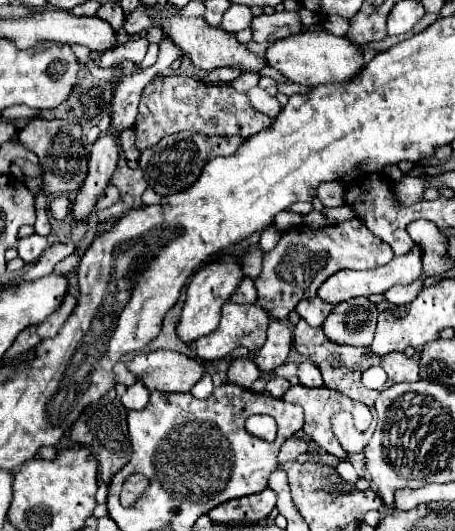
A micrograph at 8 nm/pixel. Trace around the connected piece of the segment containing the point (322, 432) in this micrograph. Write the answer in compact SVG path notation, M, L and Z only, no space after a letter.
M296 384L296 386L290 386L282 398L286 402L290 402L290 404L298 404L298 406L304 408L304 428L302 428L304 434L308 438L312 438L322 450L326 450L326 452L330 452L330 454L334 454L334 456L338 456L342 460L346 458L346 452L342 450L340 442L336 440L336 436L332 432L330 416L336 414L336 412L350 412L353 415L355 428L361 432L365 431L372 421L370 409L366 404L356 402L356 400L352 400L352 398L340 394L340 392L332 392L332 390L324 388L324 386L322 388L306 388L306 386Z

